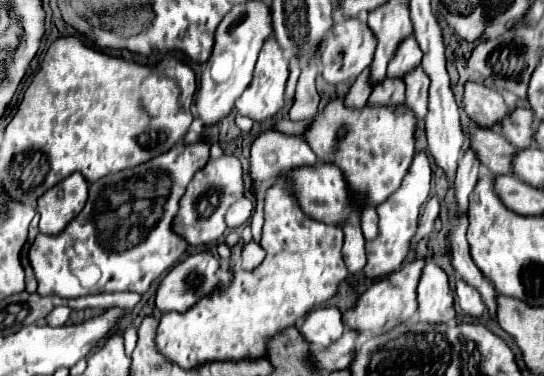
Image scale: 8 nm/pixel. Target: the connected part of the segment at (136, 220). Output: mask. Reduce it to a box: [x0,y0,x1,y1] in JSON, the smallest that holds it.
[28,143,208,297]

